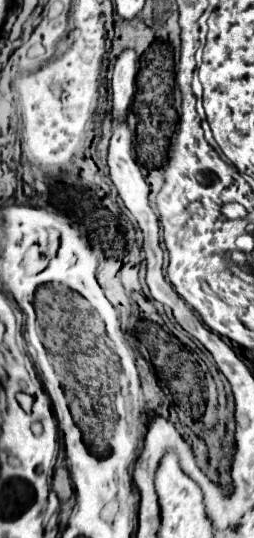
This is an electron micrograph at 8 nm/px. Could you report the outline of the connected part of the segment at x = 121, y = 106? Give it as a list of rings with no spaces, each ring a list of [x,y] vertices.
[[[124,50],[116,60],[112,72],[112,124],[122,124],[126,120],[130,100],[134,96],[134,78],[136,78],[136,52]]]

